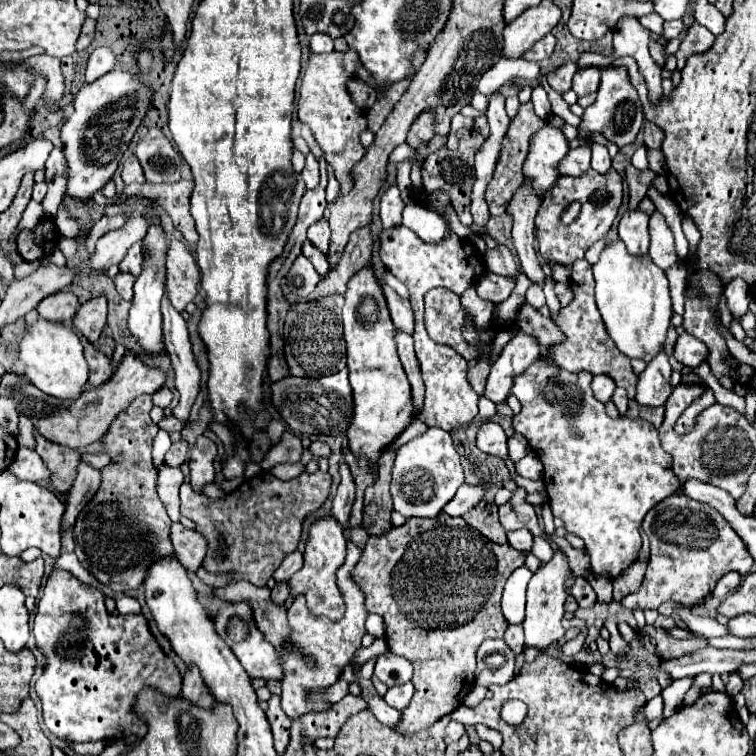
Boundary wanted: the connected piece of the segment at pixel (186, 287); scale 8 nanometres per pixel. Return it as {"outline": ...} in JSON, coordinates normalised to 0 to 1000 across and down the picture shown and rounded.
{"outline":[[[228,317],[220,341],[220,381],[225,386],[225,399],[241,415],[246,402],[259,394],[265,357],[257,339],[243,328],[241,320]]]}

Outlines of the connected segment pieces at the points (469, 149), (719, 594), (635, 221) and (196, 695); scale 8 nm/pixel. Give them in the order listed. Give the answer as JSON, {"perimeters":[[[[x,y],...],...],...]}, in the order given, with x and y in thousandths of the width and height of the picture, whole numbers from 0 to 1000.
{"perimeters":[[[[606,172],[606,185],[608,193],[606,198],[593,198],[582,196],[574,204],[566,204],[558,220],[558,249],[561,251],[587,251],[595,257],[601,278],[614,299],[624,299],[624,286],[622,286],[622,254],[627,243],[627,204],[638,193],[640,180],[635,180],[630,172]]],[[[968,755],[958,761],[948,771],[947,780],[942,783],[944,791],[958,791],[963,783],[970,783],[979,775],[980,761]]],[[[847,278],[828,280],[817,299],[820,317],[828,323],[836,339],[854,339],[860,328],[860,310],[857,310],[857,286]]],[[[249,881],[246,889],[243,889],[243,905],[241,905],[241,921],[262,934],[270,934],[270,937],[278,937],[283,934],[283,923],[275,913],[275,907],[270,905],[267,894],[265,894],[265,886],[262,881]]]]}

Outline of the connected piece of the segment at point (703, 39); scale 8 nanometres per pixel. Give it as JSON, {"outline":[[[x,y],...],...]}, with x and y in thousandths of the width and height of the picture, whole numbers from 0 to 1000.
{"outline":[[[915,32],[910,40],[910,48],[905,50],[905,56],[899,58],[899,66],[894,69],[894,79],[897,79],[897,93],[902,93],[905,82],[910,74],[915,71],[926,71],[934,69],[934,63],[939,63],[939,58],[944,56],[944,45],[926,34],[926,32]]]}

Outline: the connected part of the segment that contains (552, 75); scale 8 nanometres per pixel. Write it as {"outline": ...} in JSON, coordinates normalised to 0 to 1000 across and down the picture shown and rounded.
{"outline":[[[749,82],[749,85],[743,85],[741,90],[735,90],[733,95],[725,95],[725,111],[728,111],[735,122],[746,124],[746,122],[751,122],[751,119],[757,116],[757,101],[759,101],[762,93],[765,93],[765,90],[762,90],[759,82]]]}

